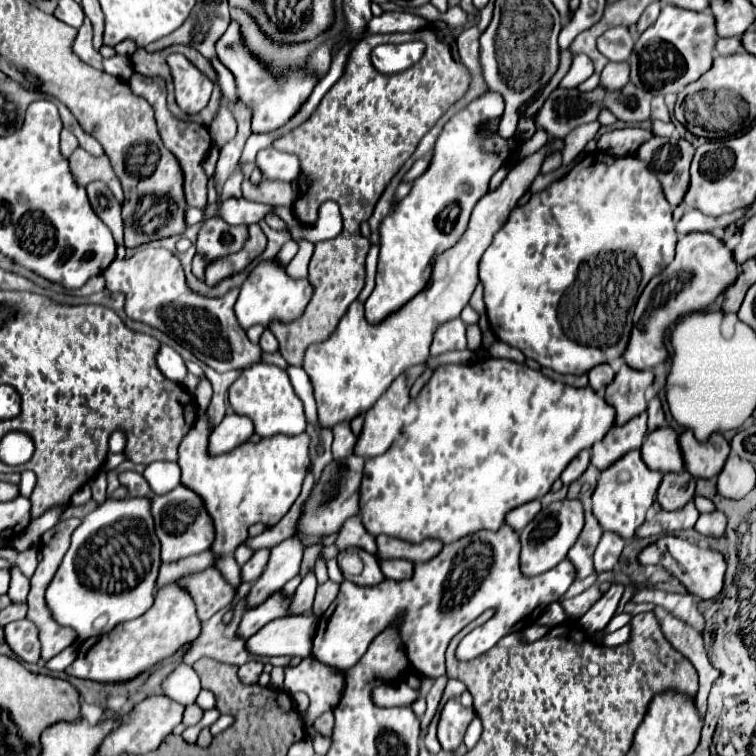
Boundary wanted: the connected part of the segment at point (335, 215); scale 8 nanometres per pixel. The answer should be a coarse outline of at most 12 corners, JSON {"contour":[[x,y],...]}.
{"contour":[[320,205],[314,225],[300,225],[292,210],[274,210],[294,241],[334,239],[342,231],[338,205]]}

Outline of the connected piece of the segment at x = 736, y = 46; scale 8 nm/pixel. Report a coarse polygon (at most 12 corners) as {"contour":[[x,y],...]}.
{"contour":[[740,37],[716,41],[720,55],[734,55],[742,49]]}

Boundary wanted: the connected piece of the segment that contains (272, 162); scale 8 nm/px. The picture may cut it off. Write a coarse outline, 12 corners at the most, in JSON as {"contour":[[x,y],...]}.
{"contour":[[276,149],[258,151],[264,179],[294,181],[298,159]]}

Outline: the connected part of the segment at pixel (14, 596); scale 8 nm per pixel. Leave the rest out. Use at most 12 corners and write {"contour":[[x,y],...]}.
{"contour":[[12,569],[8,597],[12,603],[24,603],[30,581]]}

